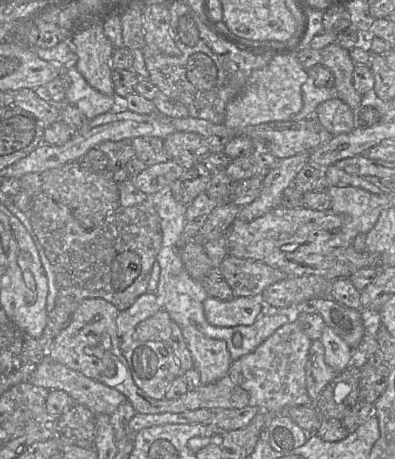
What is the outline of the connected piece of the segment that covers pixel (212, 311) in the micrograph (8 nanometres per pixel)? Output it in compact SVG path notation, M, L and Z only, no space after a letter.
M259 296L234 297L229 301L207 297L203 302L206 320L216 327L252 325L263 308L264 304Z

